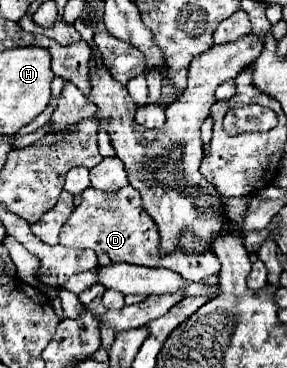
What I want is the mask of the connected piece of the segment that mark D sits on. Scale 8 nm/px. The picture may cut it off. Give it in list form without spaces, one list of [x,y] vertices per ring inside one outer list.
[[[125,186],[113,194],[87,188],[81,194],[81,204],[73,210],[73,216],[67,220],[67,224],[61,228],[61,244],[71,248],[91,248],[99,264],[139,264],[149,268],[167,268],[177,272],[181,278],[189,282],[201,282],[203,278],[217,274],[221,270],[221,262],[211,250],[205,252],[183,252],[175,248],[171,254],[163,254],[159,250],[159,230],[157,224],[151,220],[151,216],[145,212],[141,204],[141,194],[133,186]]]

